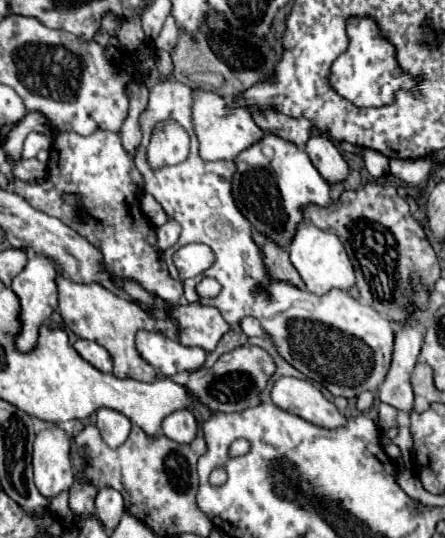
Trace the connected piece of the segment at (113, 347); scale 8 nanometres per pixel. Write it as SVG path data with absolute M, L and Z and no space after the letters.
M58 275L56 287L58 287L58 295L60 295L60 315L64 319L64 325L72 333L76 333L80 339L96 341L98 345L102 345L114 361L114 375L116 377L120 377L120 379L130 377L130 379L138 379L138 381L146 381L146 383L156 379L156 371L136 353L134 337L136 337L136 331L140 331L140 329L160 329L168 337L178 339L176 319L152 317L146 311L142 311L128 297L106 289L100 283L80 285L64 275Z

